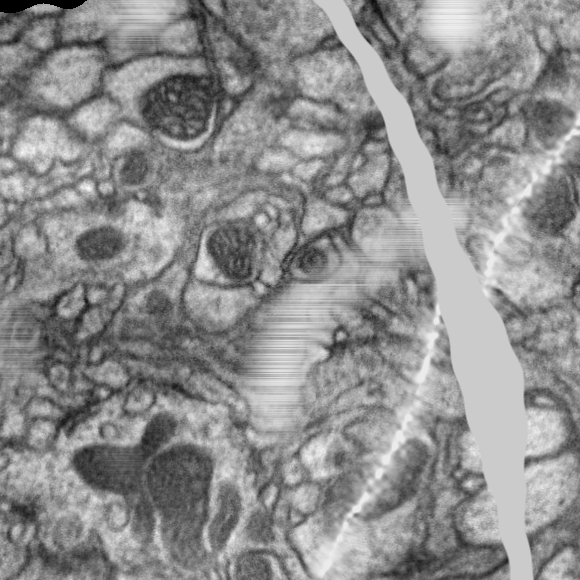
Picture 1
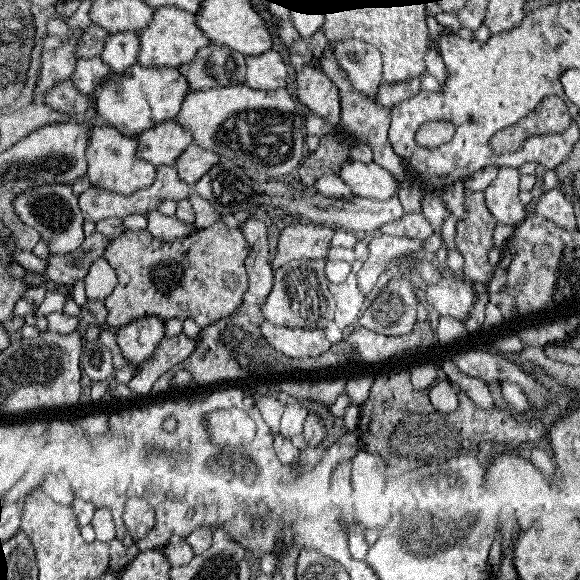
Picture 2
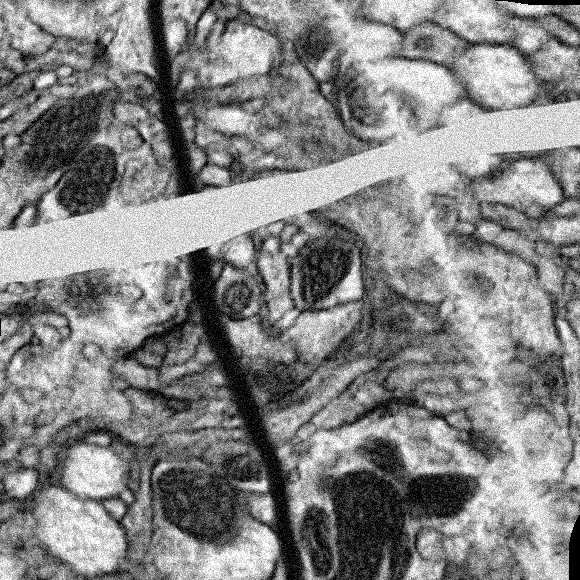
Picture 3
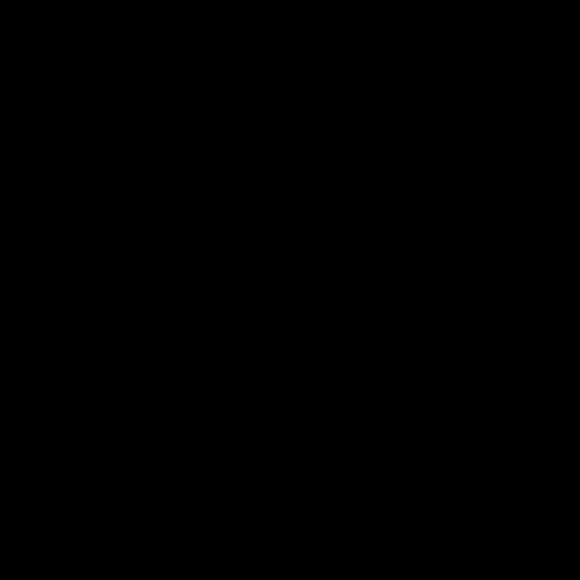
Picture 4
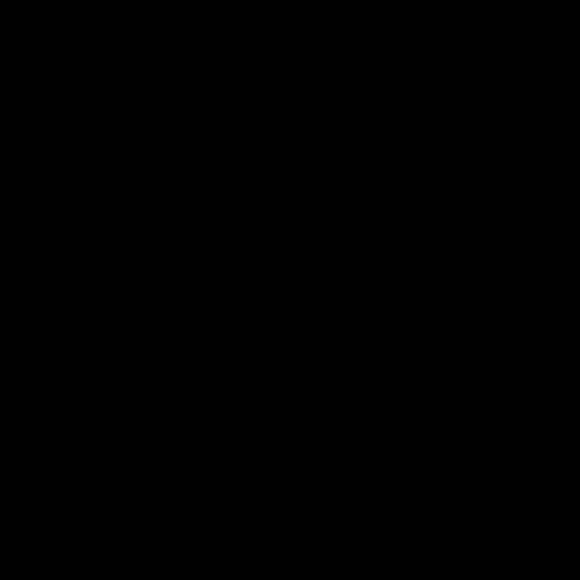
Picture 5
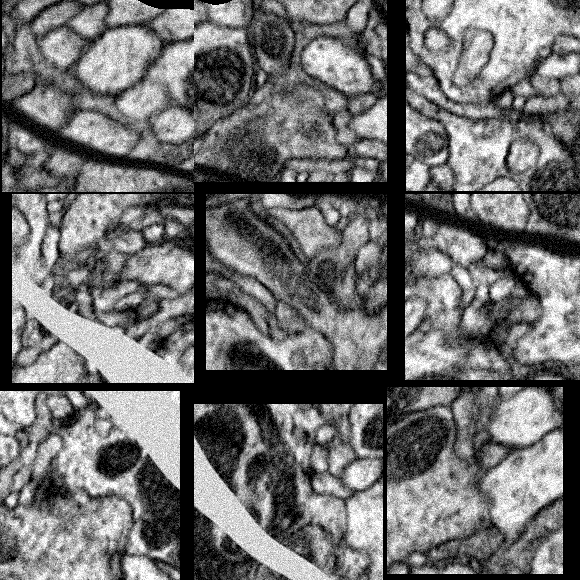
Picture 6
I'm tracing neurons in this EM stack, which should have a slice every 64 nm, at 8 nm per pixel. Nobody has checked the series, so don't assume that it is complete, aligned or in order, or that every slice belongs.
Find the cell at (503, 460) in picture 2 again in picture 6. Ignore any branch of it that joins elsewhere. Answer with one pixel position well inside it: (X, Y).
(525, 419)

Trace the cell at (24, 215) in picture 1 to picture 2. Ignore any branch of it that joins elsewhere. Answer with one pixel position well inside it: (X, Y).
(110, 228)

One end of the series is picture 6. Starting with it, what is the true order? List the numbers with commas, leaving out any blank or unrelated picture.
6, 3, 1, 2

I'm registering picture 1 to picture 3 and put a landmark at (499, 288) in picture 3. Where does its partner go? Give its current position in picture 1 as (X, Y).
(73, 246)

